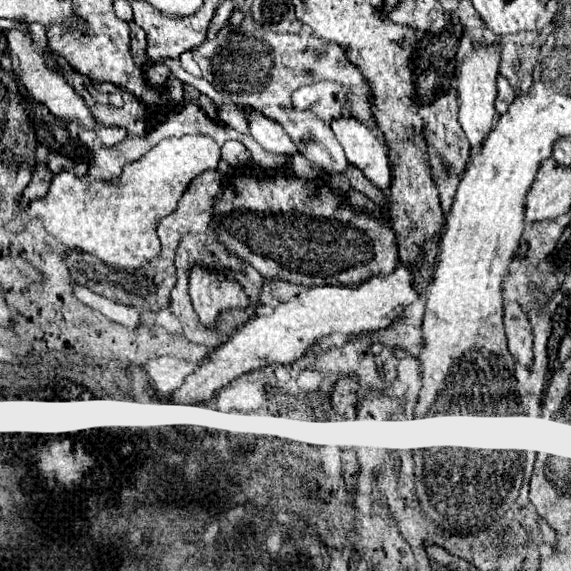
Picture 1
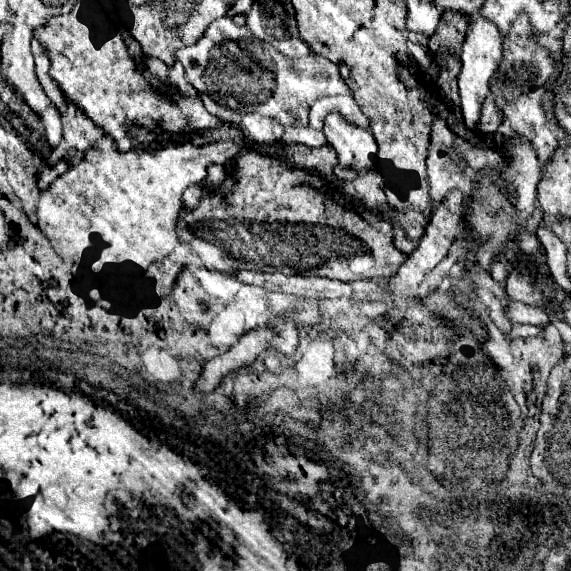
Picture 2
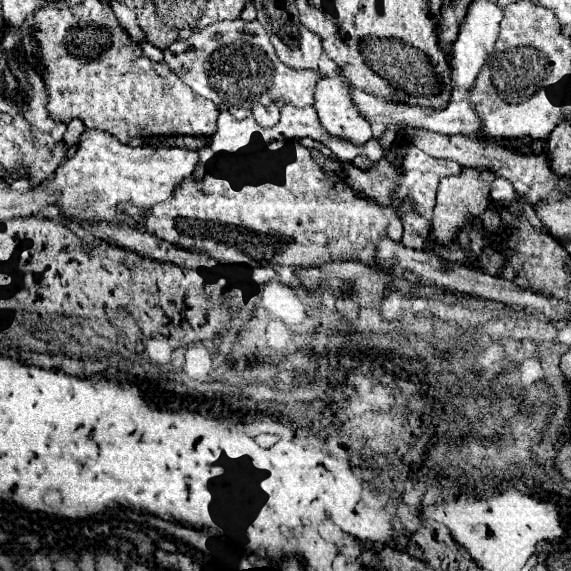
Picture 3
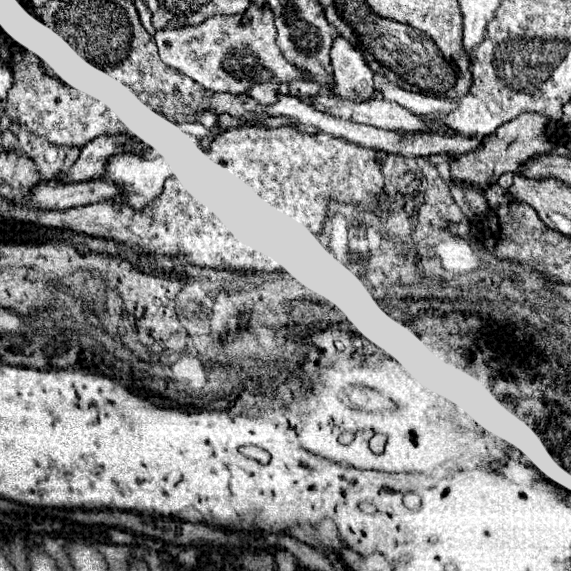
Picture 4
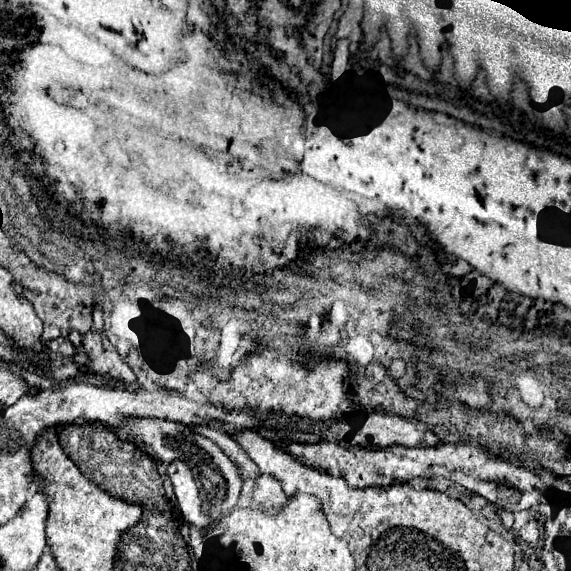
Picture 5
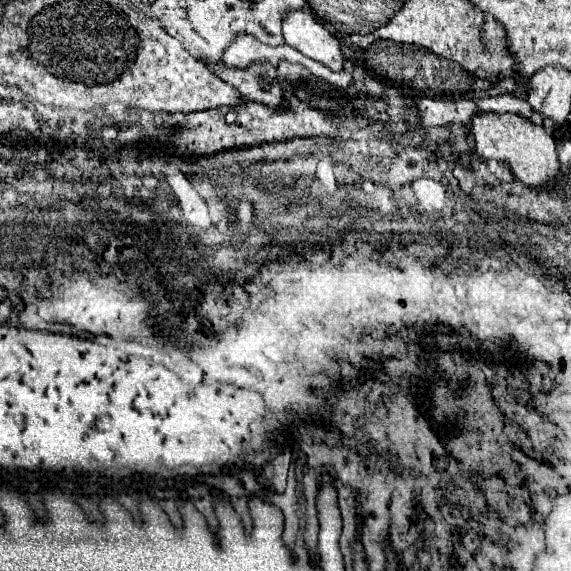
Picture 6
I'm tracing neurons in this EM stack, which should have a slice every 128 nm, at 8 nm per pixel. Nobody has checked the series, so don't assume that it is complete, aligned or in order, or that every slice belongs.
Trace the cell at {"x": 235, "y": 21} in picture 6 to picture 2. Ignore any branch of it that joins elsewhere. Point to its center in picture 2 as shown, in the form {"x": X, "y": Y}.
{"x": 244, "y": 76}

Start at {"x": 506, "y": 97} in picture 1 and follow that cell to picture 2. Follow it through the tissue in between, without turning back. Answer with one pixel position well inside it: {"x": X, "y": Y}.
{"x": 490, "y": 118}

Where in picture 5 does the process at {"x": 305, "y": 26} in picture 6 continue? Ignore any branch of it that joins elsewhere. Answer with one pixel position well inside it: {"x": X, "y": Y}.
{"x": 182, "y": 483}

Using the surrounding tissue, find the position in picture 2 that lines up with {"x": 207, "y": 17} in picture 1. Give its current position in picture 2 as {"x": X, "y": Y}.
{"x": 206, "y": 27}

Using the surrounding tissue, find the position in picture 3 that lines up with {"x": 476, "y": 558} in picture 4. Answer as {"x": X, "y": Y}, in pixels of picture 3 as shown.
{"x": 479, "y": 554}

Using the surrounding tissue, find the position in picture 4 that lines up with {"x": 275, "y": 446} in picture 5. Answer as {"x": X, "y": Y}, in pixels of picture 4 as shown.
{"x": 263, "y": 117}

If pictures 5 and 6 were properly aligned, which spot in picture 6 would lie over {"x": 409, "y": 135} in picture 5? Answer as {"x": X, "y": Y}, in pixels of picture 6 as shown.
{"x": 205, "y": 463}

